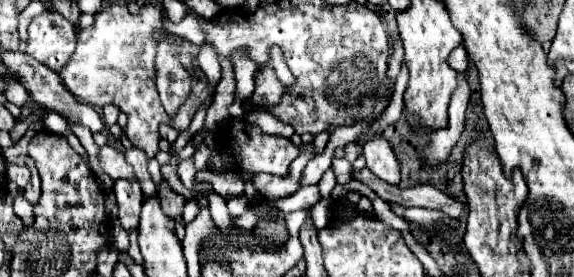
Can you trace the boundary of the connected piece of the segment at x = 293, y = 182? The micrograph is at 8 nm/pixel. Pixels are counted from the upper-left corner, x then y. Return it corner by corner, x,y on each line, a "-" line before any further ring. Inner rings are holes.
302,150
298,158
292,160
288,174
286,176
274,176
274,174
254,174
252,178
252,186
266,196
268,200
280,200
286,198
290,194
294,194
300,188
300,180
302,180
302,170
308,164
308,160
312,160
316,156
316,152
310,150

